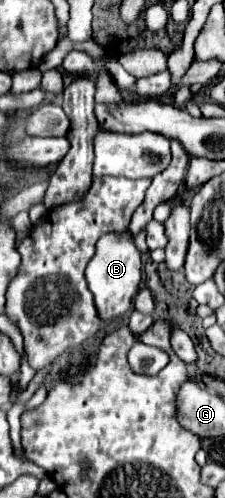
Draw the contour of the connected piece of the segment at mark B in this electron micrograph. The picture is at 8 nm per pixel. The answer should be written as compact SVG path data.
M110 233L98 239L96 253L90 259L90 265L86 267L86 279L94 295L98 317L102 321L114 321L132 309L132 299L138 293L140 285L140 269L142 269L140 255L142 253L136 249L130 233L120 233L120 235Z

